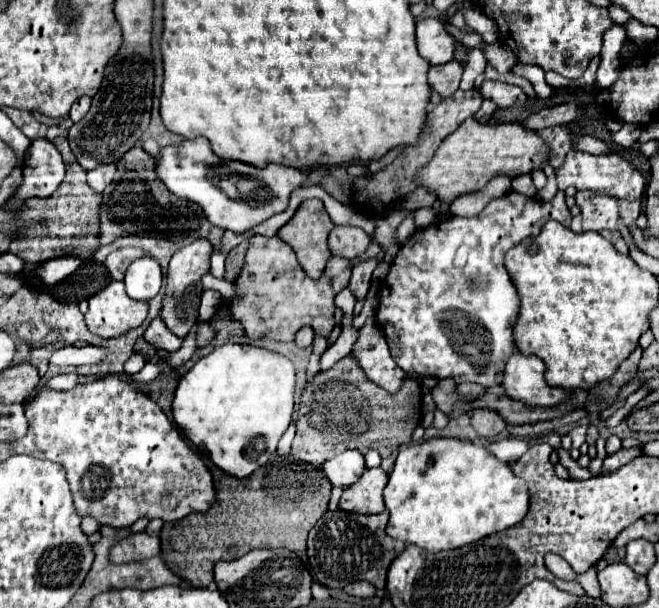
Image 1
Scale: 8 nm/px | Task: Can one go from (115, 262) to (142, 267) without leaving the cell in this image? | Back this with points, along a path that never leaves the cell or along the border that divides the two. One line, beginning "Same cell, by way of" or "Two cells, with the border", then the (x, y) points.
Two cells, with the border (124, 281), (125, 272), (127, 271), (127, 268), (131, 265), (131, 262), (133, 262), (133, 260), (136, 260), (137, 258), (142, 258), (150, 255)

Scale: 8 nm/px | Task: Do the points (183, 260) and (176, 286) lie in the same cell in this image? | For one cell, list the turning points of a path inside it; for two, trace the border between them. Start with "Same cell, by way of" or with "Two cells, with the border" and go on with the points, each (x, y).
Same cell, by way of (179, 273)

